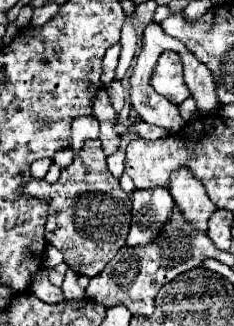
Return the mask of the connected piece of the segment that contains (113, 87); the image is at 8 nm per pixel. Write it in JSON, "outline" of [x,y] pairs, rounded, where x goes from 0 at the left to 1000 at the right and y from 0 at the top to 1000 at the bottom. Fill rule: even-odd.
{"outline":[[[479,252],[457,270],[457,282],[474,304],[483,331],[500,347],[509,347],[526,331],[543,298],[517,252]]]}

